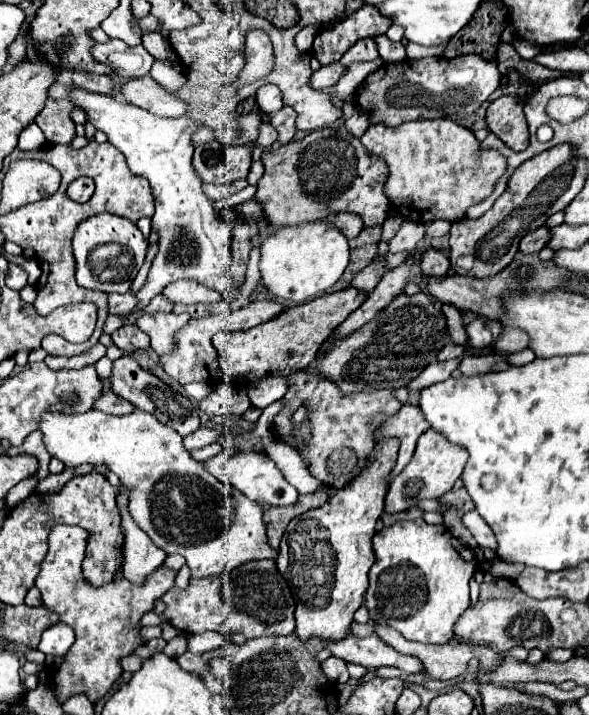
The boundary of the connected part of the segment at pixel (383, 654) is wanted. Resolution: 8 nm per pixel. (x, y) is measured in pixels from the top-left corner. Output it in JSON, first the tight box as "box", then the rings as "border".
{"box":[327,634,421,674],"border":[[[349,634],[339,642],[327,642],[327,648],[331,650],[333,656],[345,662],[363,664],[367,668],[395,666],[407,674],[421,672],[421,662],[417,662],[417,658],[397,654],[397,650],[393,650],[391,646],[385,646],[385,642],[381,642],[381,638],[377,638],[375,634],[367,638],[357,638]]]}

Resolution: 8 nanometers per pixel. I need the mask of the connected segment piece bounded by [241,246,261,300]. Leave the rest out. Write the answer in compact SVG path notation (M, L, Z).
M255 246L255 248L251 250L251 258L249 258L249 264L247 264L247 280L245 280L245 286L243 286L243 292L241 292L241 298L243 298L243 300L249 300L249 296L251 296L253 288L257 286L257 282L261 279L259 263L259 246Z

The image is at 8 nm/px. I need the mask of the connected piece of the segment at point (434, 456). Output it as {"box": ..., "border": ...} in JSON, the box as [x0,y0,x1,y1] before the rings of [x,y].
{"box":[385,430,467,514],"border":[[[427,430],[417,442],[413,460],[389,484],[389,492],[385,498],[385,512],[389,512],[389,514],[405,512],[405,510],[417,506],[417,502],[423,498],[441,498],[445,492],[449,492],[453,488],[455,480],[461,476],[465,462],[467,462],[465,448],[451,444],[445,436],[441,436],[435,430]]]}

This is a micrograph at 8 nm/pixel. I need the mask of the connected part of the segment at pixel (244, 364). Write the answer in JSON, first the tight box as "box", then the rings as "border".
{"box":[213,286,365,378],"border":[[[349,286],[341,292],[315,298],[313,302],[287,308],[273,320],[255,326],[253,330],[247,332],[221,330],[213,336],[213,346],[221,362],[221,372],[227,378],[235,378],[235,376],[263,378],[263,376],[289,376],[297,370],[305,370],[315,360],[319,346],[363,302],[365,302],[365,294]]]}

